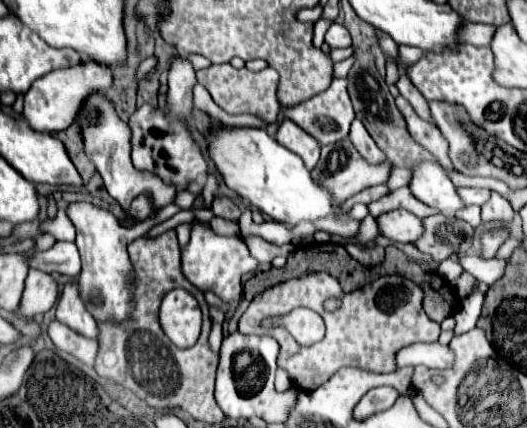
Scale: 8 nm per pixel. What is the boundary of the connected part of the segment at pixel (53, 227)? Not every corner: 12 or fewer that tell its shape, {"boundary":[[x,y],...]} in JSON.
{"boundary":[[64,210],[42,224],[42,232],[56,240],[74,240],[76,230]]}

